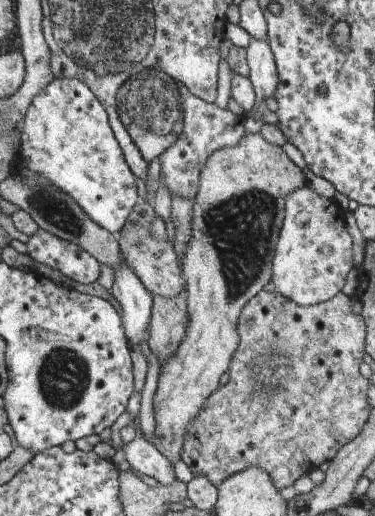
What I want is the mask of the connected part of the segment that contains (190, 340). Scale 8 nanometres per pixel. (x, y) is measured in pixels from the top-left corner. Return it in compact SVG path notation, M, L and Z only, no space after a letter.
M246 133L237 146L216 151L204 166L199 193L194 198L193 238L183 260L182 278L185 280L190 325L175 354L162 364L153 397L156 429L151 444L172 466L180 460L189 425L203 410L208 398L219 389L220 378L230 369L235 351L239 349L238 323L244 306L274 277L272 262L285 218L285 201L292 192L303 187L302 170L280 146L267 142L260 133Z

